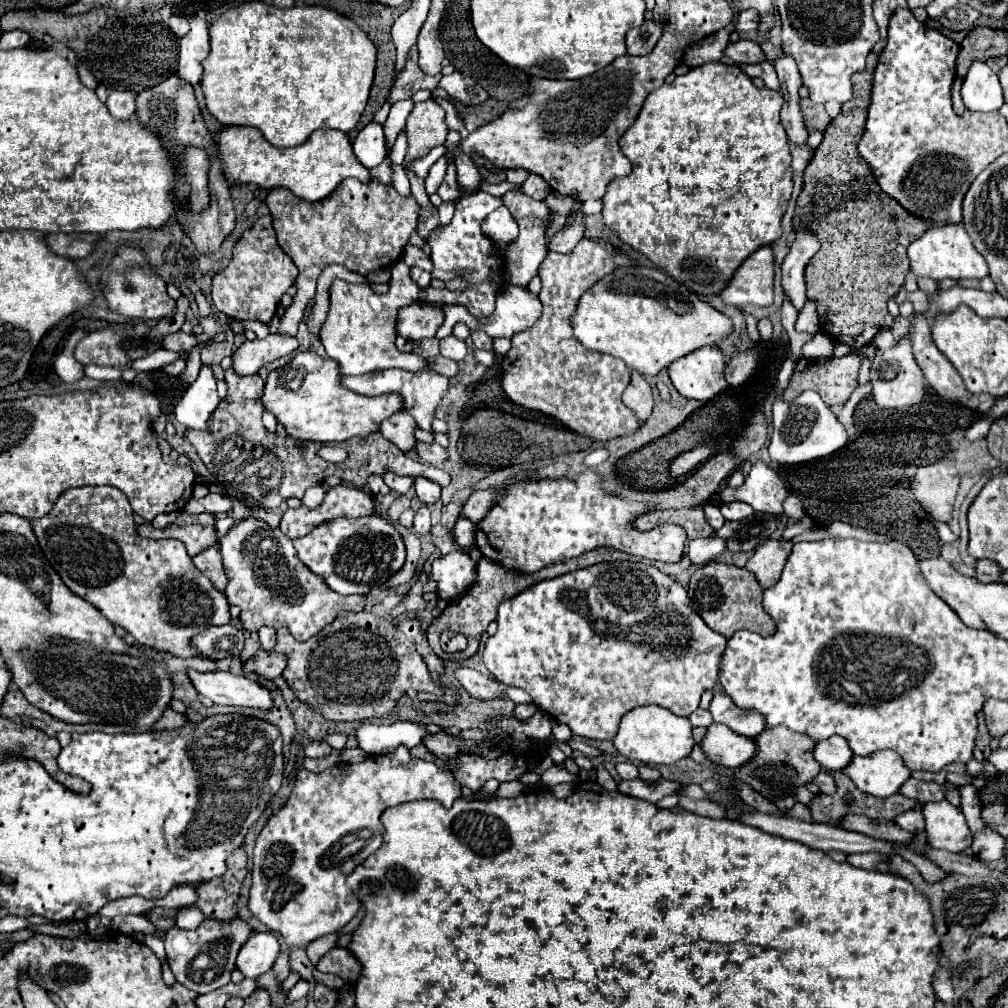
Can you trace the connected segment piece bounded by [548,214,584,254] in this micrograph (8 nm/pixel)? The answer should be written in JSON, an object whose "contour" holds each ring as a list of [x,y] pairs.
{"contour":[[[578,214],[572,224],[564,226],[564,228],[548,242],[548,250],[550,250],[550,252],[560,252],[560,254],[570,252],[570,250],[580,242],[582,232],[584,232],[584,216]]]}

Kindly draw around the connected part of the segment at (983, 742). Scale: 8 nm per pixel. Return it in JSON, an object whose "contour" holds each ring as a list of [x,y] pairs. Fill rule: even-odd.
{"contour":[[[980,712],[978,714],[978,738],[976,738],[976,746],[982,750],[982,748],[986,748],[990,744],[990,732],[988,732],[988,728],[986,728],[986,724],[984,724],[984,714]]]}

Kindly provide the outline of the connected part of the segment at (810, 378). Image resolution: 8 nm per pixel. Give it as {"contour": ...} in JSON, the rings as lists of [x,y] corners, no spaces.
{"contour":[[[846,354],[842,358],[818,358],[818,360],[806,360],[806,358],[800,358],[796,362],[796,368],[794,368],[794,374],[790,378],[790,384],[788,388],[784,390],[782,398],[784,402],[792,402],[798,394],[802,394],[804,390],[814,390],[822,396],[822,400],[828,404],[828,406],[836,406],[836,404],[844,404],[848,400],[848,396],[852,394],[852,390],[858,386],[858,370],[860,370],[860,362],[864,360],[862,354]]]}

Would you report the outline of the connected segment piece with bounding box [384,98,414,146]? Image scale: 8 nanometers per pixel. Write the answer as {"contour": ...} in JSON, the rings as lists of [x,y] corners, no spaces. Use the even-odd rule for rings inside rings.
{"contour":[[[406,98],[406,100],[396,102],[396,104],[390,108],[388,120],[384,122],[384,132],[386,132],[386,144],[388,144],[388,146],[394,146],[394,140],[396,140],[396,136],[398,136],[398,132],[406,126],[404,122],[406,122],[408,114],[412,112],[412,106],[414,106],[414,102],[412,102],[410,98]]]}

